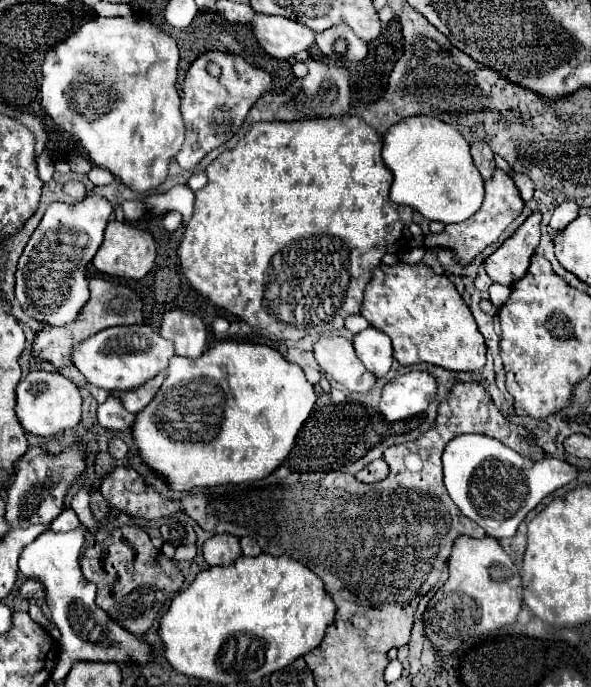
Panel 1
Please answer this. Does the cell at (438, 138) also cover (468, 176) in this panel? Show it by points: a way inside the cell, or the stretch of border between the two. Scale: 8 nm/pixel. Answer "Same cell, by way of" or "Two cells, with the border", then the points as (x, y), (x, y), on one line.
Same cell, by way of (454, 157)

